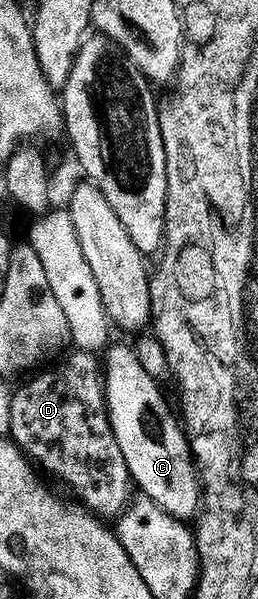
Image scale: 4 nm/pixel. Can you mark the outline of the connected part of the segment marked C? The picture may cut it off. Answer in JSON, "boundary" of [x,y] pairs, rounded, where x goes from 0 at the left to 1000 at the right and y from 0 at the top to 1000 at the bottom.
{"boundary":[[[442,574],[395,594],[403,676],[419,681],[442,731],[457,731],[457,751],[473,751],[473,765],[488,765],[512,806],[674,866],[740,870],[783,840],[775,791],[744,765],[740,740],[671,676],[667,681],[651,676],[620,649],[624,636],[550,618],[523,579]]]}

